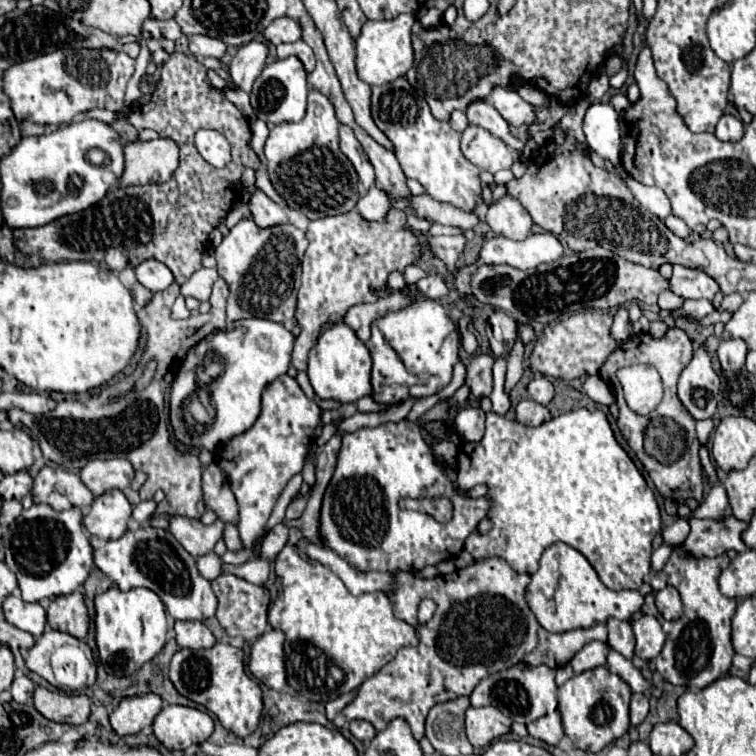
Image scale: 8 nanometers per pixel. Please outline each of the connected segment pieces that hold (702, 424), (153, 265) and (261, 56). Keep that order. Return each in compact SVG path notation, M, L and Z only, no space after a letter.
M706 418L706 420L700 420L700 422L696 424L696 434L698 434L698 440L700 440L700 444L706 444L706 442L708 442L712 428L714 428L714 426L712 426L712 420L710 420L710 418Z
M146 260L136 266L136 278L150 292L166 290L174 282L174 274L170 272L170 268L158 260Z
M248 42L246 46L238 48L238 54L232 58L228 72L240 90L250 92L254 80L266 64L266 56L268 48L260 42Z

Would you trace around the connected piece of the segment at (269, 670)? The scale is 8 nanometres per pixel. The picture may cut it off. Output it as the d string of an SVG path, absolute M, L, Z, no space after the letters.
M268 630L250 646L248 670L268 688L280 690L286 684L284 670L284 634L280 630Z

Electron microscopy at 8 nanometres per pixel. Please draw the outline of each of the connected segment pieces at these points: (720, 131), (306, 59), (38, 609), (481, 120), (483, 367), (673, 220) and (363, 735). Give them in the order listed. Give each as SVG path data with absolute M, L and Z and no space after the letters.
M724 114L724 116L718 120L716 130L714 130L714 136L716 136L718 140L730 140L730 142L740 140L742 134L744 134L744 124L742 124L740 118L736 118L736 116L732 116L732 114Z
M298 40L298 42L292 42L292 44L280 44L278 46L278 58L288 58L288 56L300 58L300 62L304 64L304 68L306 68L308 74L314 72L316 58L314 58L312 48L304 40Z
M8 596L4 600L4 616L10 624L16 628L30 632L34 638L38 638L44 632L44 608L40 604L30 604L20 600L18 596Z
M474 100L468 104L466 108L466 116L470 120L470 124L476 124L476 126L482 126L486 128L488 132L492 132L494 136L498 136L500 140L504 140L510 148L514 150L522 150L524 142L514 138L508 130L508 122L498 114L498 110L494 110L494 106L490 106L486 100Z
M478 354L466 366L466 384L476 398L486 398L492 394L492 364L490 354Z
M668 216L668 218L664 220L664 224L666 224L676 236L680 236L680 238L688 238L688 234L690 234L688 226L686 226L680 218L676 218L676 216Z
M352 720L350 722L350 732L358 740L372 740L376 736L374 726L370 722L366 722L366 720Z

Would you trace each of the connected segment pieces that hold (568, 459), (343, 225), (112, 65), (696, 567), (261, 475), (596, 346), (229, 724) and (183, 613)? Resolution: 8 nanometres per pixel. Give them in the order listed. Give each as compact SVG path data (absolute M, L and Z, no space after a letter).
M578 408L552 418L538 428L490 412L486 418L484 438L476 444L466 444L458 464L458 486L474 488L476 484L488 484L488 498L494 502L488 514L492 530L486 536L474 532L466 540L466 550L476 562L498 556L516 572L534 574L542 552L562 540L588 558L600 580L610 590L638 590L644 576L650 572L652 538L660 532L662 524L660 508L654 492L648 488L630 456L614 440L612 428L602 410L588 412L586 408Z
M394 208L388 210L384 222L370 222L358 212L312 220L306 236L310 244L302 260L302 284L296 296L296 320L302 332L292 352L292 364L298 370L306 370L308 352L326 324L342 322L348 308L356 304L376 302L380 298L378 292L386 288L388 274L394 270L404 272L406 266L424 256L416 232L408 230L406 214Z
M56 50L10 66L4 72L4 90L12 100L18 122L64 124L92 108L120 112L124 108L128 80L134 74L134 64L128 54L114 50Z
M674 548L662 572L658 572L652 578L654 592L662 590L664 586L674 586L680 592L684 604L682 616L668 622L654 606L654 592L648 594L644 602L644 614L658 618L658 622L666 632L666 644L662 652L650 662L650 668L654 672L660 672L664 680L668 680L670 684L702 690L712 682L716 682L718 678L726 676L730 670L732 656L734 656L734 648L730 644L730 620L736 612L736 602L726 598L718 590L718 576L728 564L730 560L726 554L720 554L716 558L692 560L692 558L684 558L680 548Z
M284 374L266 386L262 394L262 412L256 424L246 434L230 440L218 450L216 462L228 474L232 482L232 492L238 502L238 530L244 548L254 548L254 544L264 538L266 522L284 486L294 474L304 468L304 458L308 446L314 440L314 430L320 424L320 416L322 408L316 404L316 400L306 398L296 378Z
M584 312L548 324L542 336L534 344L530 356L530 368L534 372L562 380L598 374L608 354L616 350L616 342L610 336L610 326L612 326L612 316L608 312Z
M222 642L208 650L180 648L170 662L170 680L182 696L214 712L226 730L232 730L242 738L256 730L262 712L262 690L258 682L246 674L240 648Z
M144 526L136 532L126 532L118 540L108 540L106 546L94 550L94 564L104 574L108 574L120 590L144 586L156 592L174 620L204 622L216 614L218 598L210 582L200 576L194 556L186 552L184 546L168 530Z

